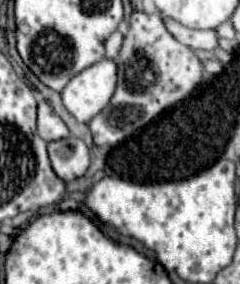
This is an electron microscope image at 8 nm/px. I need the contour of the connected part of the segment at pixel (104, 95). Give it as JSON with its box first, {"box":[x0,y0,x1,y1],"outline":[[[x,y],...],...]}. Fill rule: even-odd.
{"box":[61,59,117,123],"outline":[[[101,59],[83,73],[75,75],[61,91],[61,99],[79,123],[89,123],[107,107],[111,95],[115,93],[115,85],[117,63],[113,59]]]}

